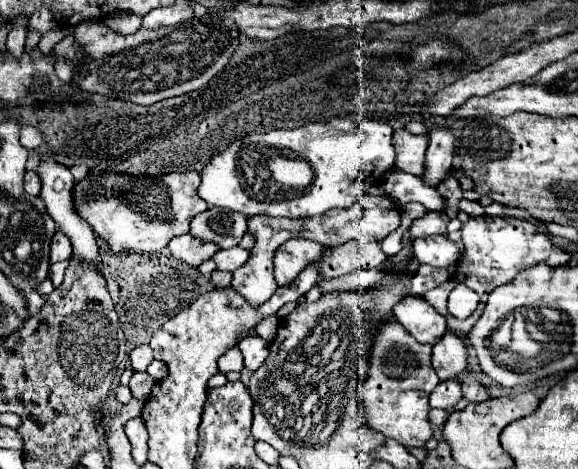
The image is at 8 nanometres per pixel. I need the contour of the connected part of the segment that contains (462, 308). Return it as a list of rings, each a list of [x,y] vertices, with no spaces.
[[[455,282],[455,288],[449,294],[447,306],[449,306],[449,314],[453,314],[455,318],[467,318],[473,314],[473,310],[479,304],[479,296],[467,288],[463,282]]]

